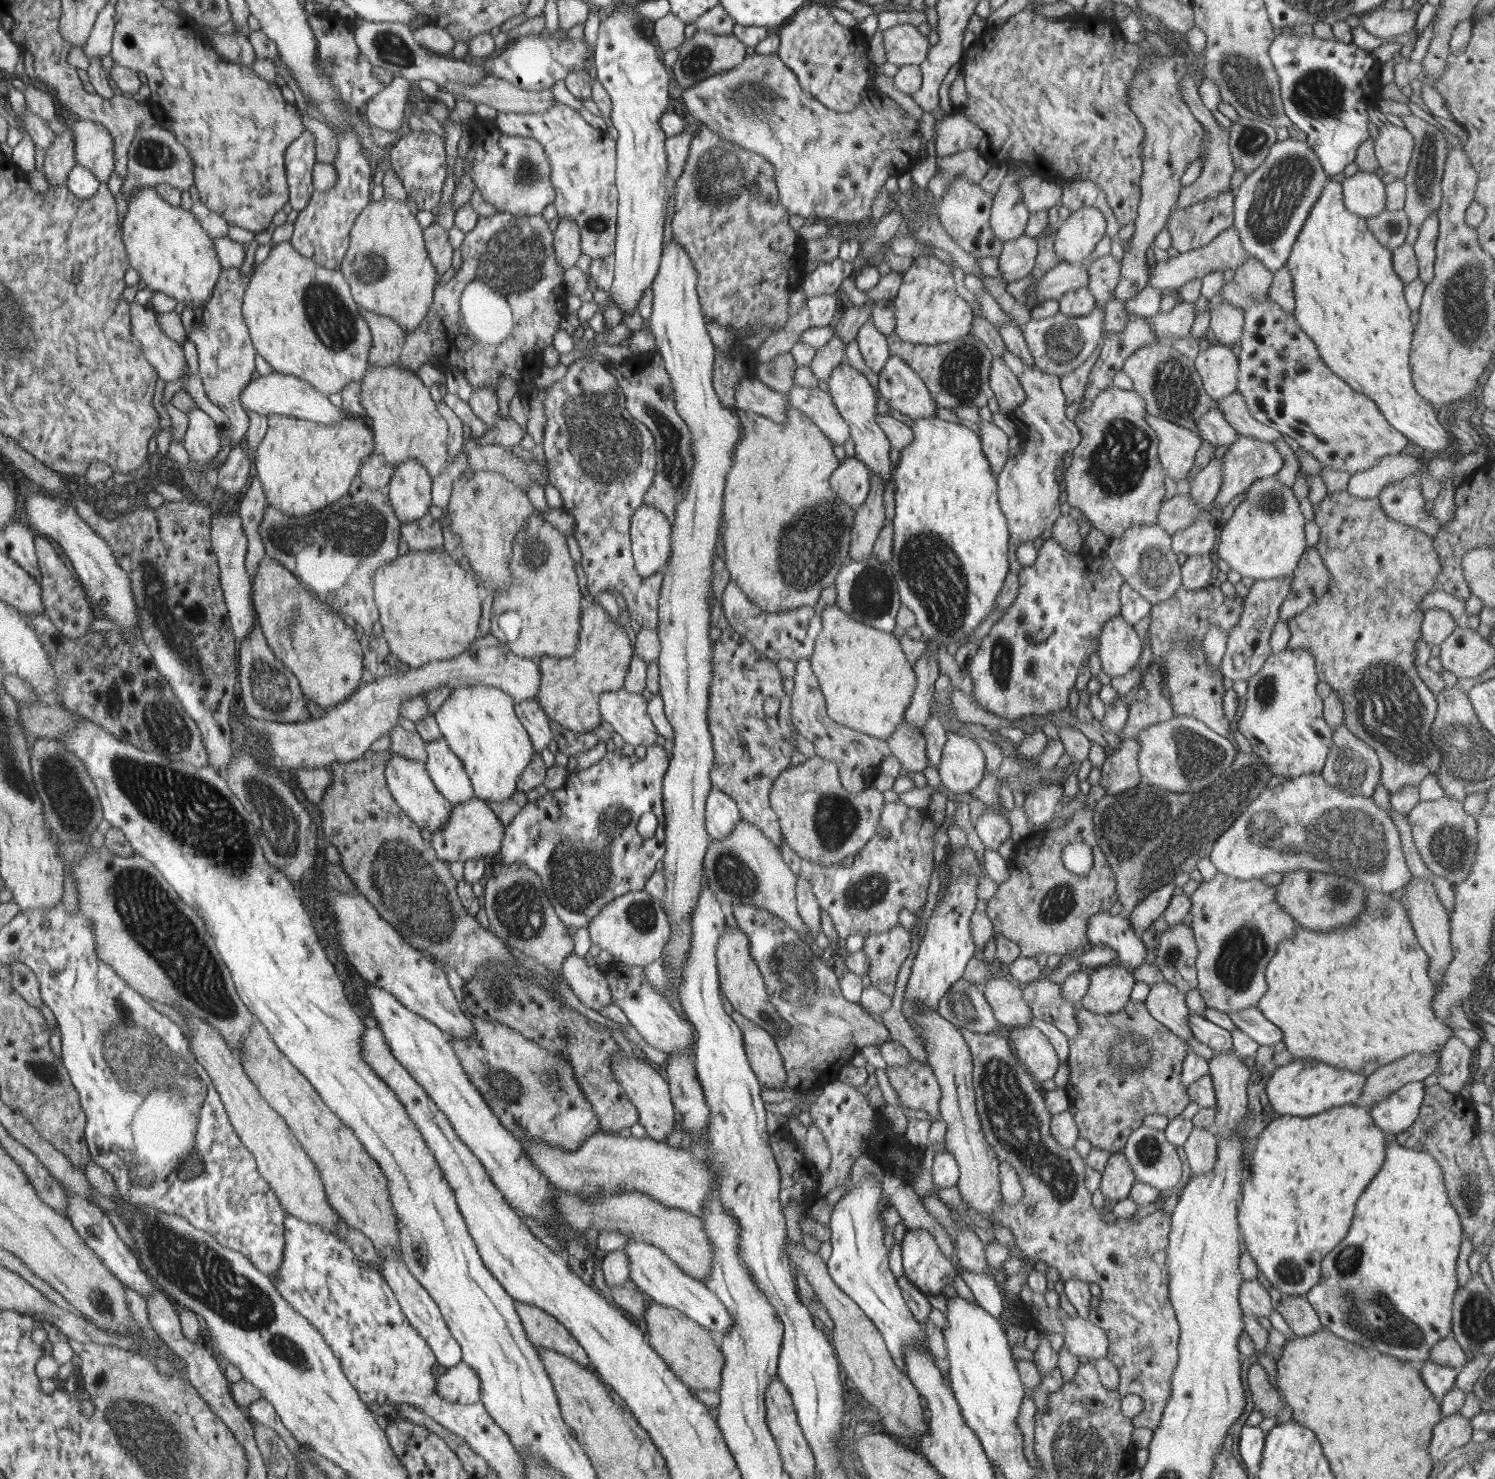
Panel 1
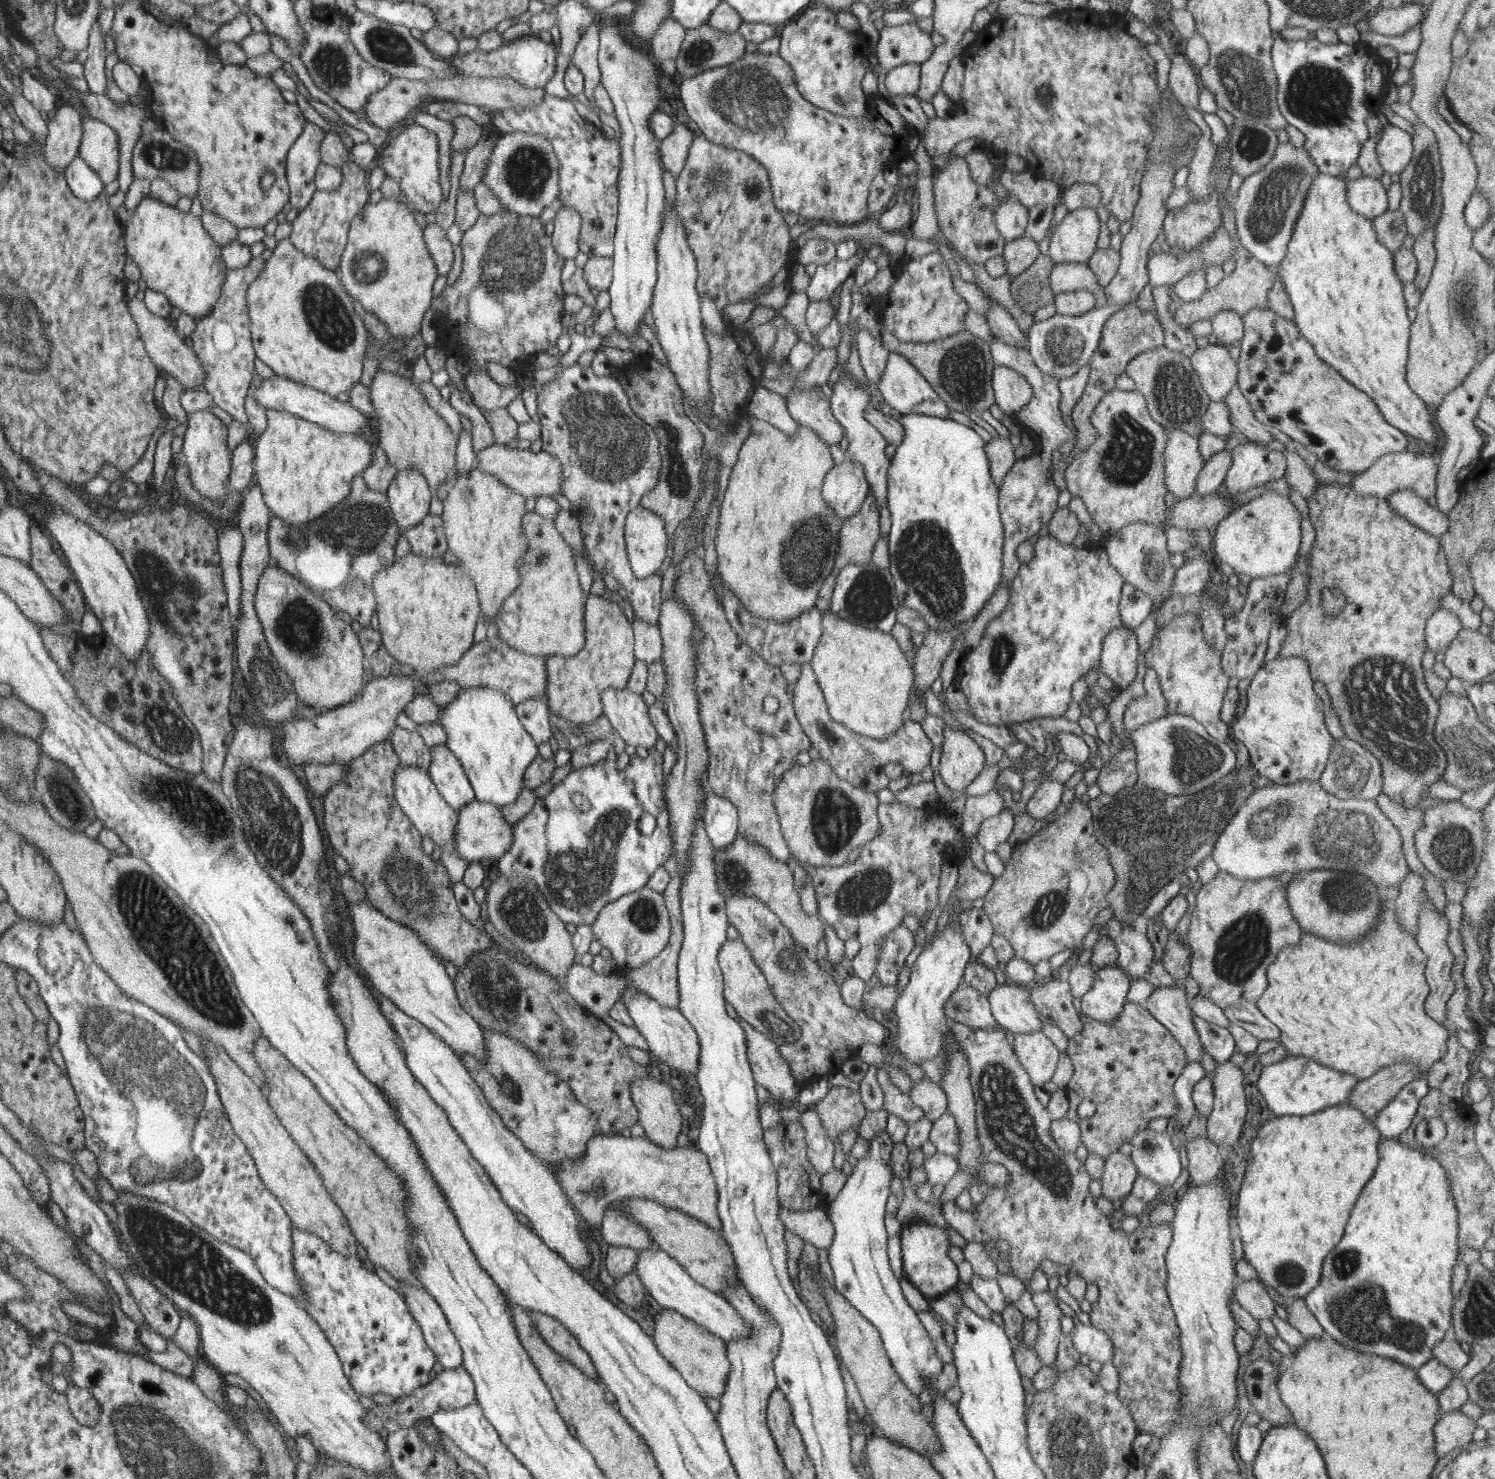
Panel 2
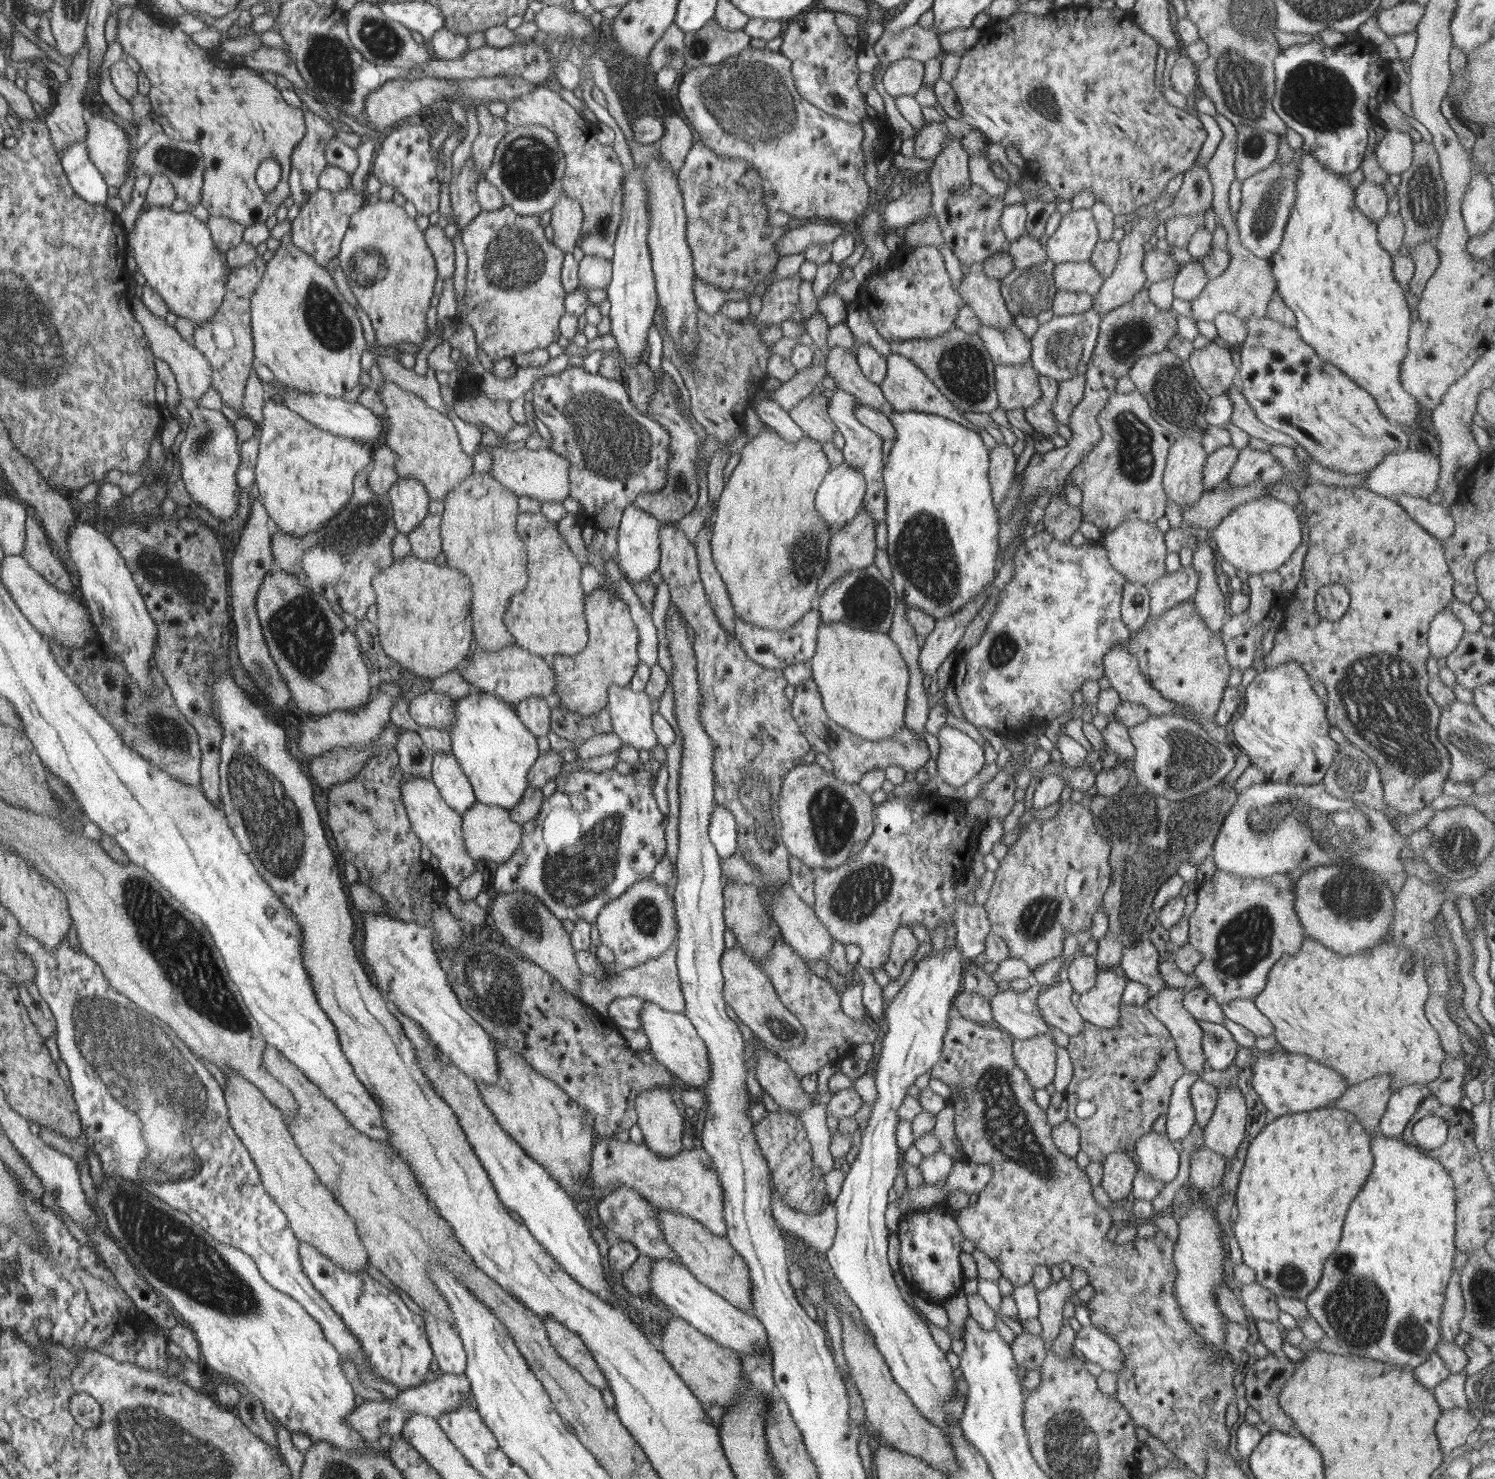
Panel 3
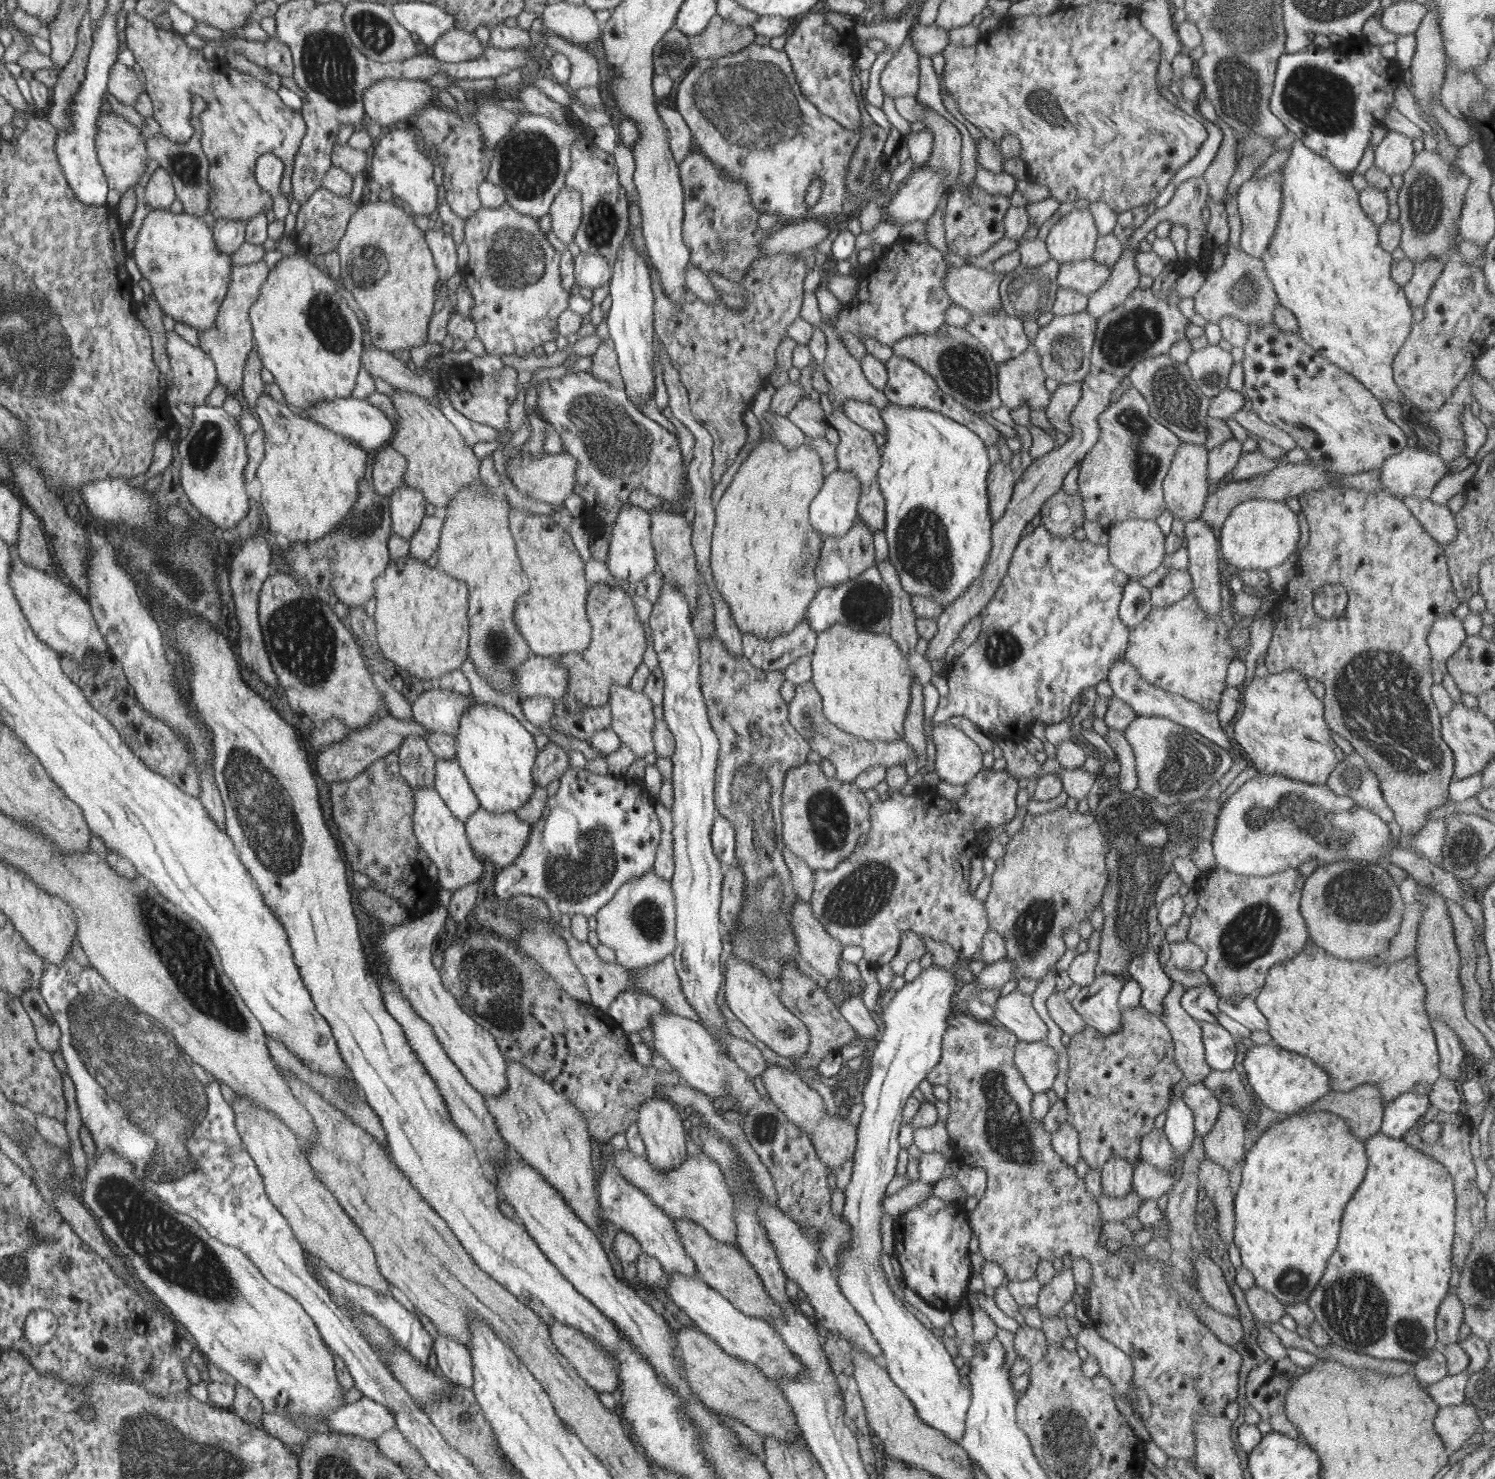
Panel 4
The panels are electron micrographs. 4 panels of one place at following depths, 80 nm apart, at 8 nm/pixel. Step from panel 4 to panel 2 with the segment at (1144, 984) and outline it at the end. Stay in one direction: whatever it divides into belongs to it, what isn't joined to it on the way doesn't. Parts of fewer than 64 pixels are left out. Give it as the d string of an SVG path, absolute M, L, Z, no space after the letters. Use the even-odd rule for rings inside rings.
M1108 918L1100 928L1101 936L1108 936L1117 951L1116 965L1126 972L1130 980L1143 980L1142 976L1151 966L1153 949L1147 935L1135 931L1130 922Z

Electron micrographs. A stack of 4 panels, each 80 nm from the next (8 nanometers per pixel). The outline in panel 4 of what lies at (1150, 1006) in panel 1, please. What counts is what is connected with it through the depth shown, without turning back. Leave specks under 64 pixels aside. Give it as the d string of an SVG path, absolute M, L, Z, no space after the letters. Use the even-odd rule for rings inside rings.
M1173 983L1162 998L1161 1022L1168 1028L1174 1048L1174 1063L1180 1068L1185 1084L1203 1082L1211 1072L1204 1061L1204 1048L1200 1026L1180 1005L1184 988Z

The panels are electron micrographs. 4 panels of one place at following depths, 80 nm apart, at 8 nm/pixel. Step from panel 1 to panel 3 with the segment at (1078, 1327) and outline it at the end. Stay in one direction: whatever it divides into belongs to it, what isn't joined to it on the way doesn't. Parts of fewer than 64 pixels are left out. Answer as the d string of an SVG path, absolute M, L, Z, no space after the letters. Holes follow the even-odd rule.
M1081 1327L1074 1336L1074 1347L1082 1352L1089 1363L1096 1364L1103 1371L1117 1374L1122 1365L1122 1354L1117 1343L1092 1327Z

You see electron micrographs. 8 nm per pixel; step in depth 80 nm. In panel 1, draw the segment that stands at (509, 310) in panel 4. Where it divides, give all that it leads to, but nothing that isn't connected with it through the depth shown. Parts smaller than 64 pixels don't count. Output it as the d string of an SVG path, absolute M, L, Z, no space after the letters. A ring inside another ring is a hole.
M493 214L492 216L481 216L473 228L473 231L465 233L461 243L461 265L448 282L437 284L433 303L429 305L427 315L412 331L403 330L393 319L369 312L359 308L359 314L369 324L372 333L372 348L369 351L369 366L397 365L400 368L416 372L423 363L429 363L431 354L436 359L435 366L440 370L456 368L471 388L478 386L490 386L496 389L498 376L504 375L511 378L518 386L518 393L527 392L527 386L531 378L540 370L539 357L543 350L552 346L553 335L560 329L561 317L567 312L565 307L566 293L561 288L563 270L557 266L557 256L553 250L553 228L549 228L549 220L539 215L513 215ZM484 267L491 272L498 273L498 291L505 296L510 307L512 327L509 338L499 344L486 344L477 341L473 334L467 329L459 309L461 292L473 280L480 280L484 273ZM513 344L513 346L512 346ZM508 346L515 352L508 352Z

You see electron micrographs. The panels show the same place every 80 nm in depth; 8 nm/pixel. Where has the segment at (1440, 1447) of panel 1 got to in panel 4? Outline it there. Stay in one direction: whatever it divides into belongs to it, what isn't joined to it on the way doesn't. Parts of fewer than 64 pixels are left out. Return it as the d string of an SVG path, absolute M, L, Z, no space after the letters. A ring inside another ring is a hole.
M1468 1400L1453 1406L1439 1407L1433 1426L1447 1452L1459 1450L1463 1442L1475 1432L1479 1426L1476 1409Z

